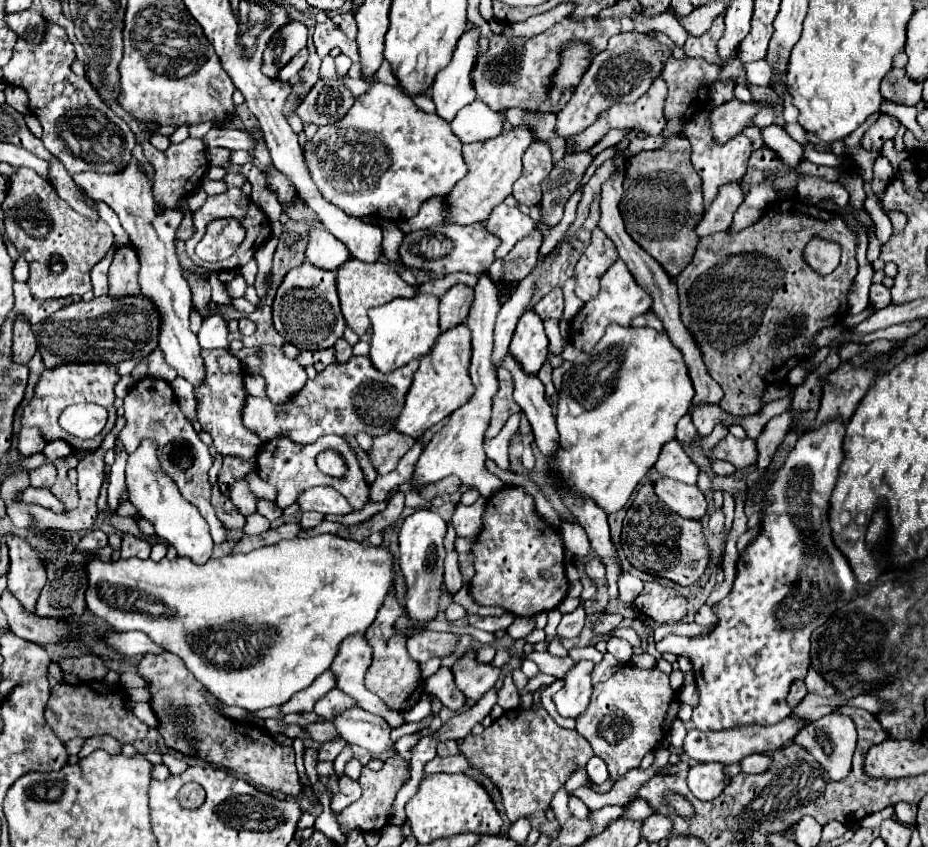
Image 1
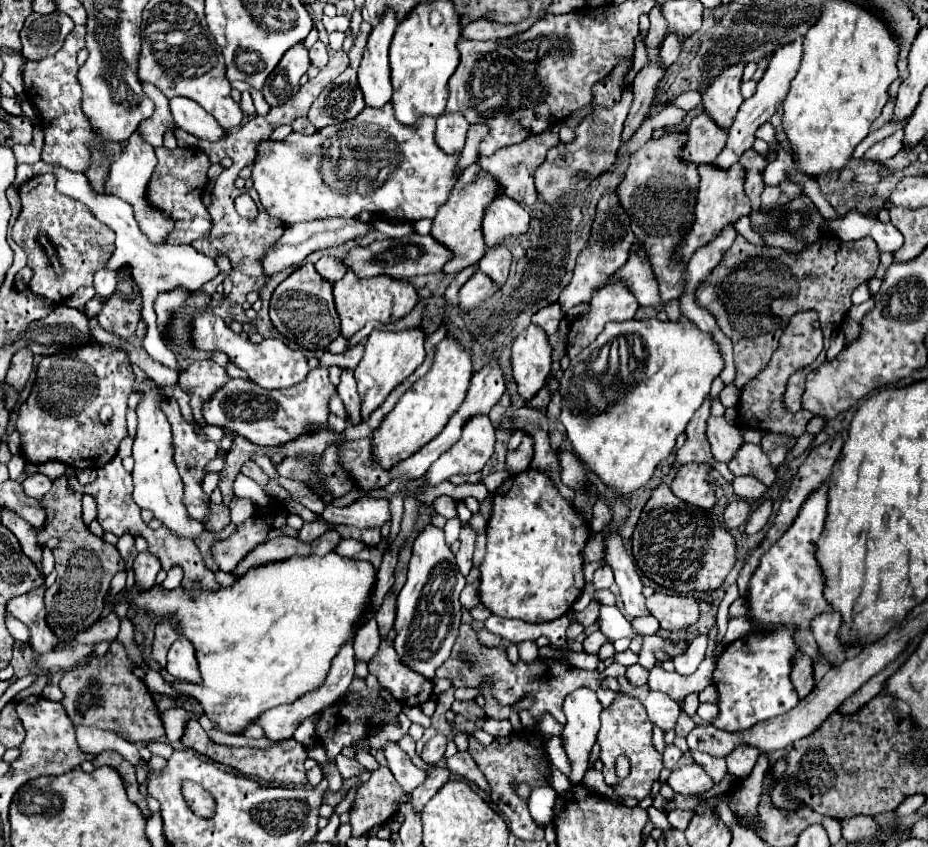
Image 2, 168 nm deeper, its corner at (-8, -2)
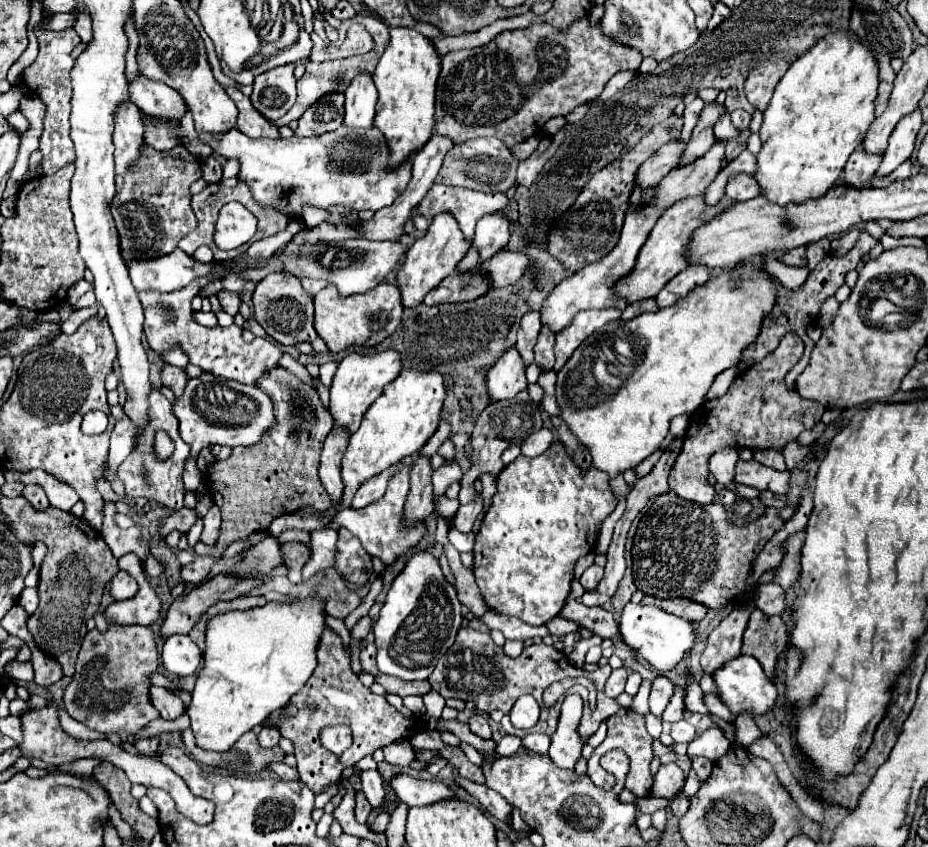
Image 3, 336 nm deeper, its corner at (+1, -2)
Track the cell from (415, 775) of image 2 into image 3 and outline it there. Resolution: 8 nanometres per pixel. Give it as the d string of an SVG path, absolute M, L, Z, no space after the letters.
M396 776L392 780L392 788L396 796L408 804L408 806L428 806L442 800L456 798L452 788L444 786L442 782L428 782L428 780L416 780L410 776Z

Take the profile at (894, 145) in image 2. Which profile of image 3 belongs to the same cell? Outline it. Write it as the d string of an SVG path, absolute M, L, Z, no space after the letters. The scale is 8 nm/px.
M864 150L852 152L846 162L842 182L856 190L870 188L870 178L876 172L876 166L880 166L880 158L882 154L864 154Z

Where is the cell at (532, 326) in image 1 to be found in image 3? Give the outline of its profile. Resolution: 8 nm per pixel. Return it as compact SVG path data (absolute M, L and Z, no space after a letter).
M516 348L504 352L500 360L488 370L486 386L490 402L510 400L528 386L526 366L524 362L520 362L520 354L516 354Z

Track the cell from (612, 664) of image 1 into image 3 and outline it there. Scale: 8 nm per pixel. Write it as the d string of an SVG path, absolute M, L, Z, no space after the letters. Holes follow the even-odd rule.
M464 626L458 630L458 636L456 636L456 642L448 648L448 652L440 658L440 662L436 664L434 672L430 674L430 682L432 682L432 688L444 696L444 698L458 698L462 702L472 702L480 712L492 712L492 710L502 710L504 712L504 718L502 718L502 728L506 734L510 736L518 736L522 738L524 734L528 732L542 732L542 734L548 734L552 736L556 732L556 726L558 726L558 704L554 708L546 708L542 704L542 692L556 680L564 680L564 678L578 678L578 676L586 676L590 678L594 684L596 684L596 712L592 714L592 726L588 726L588 738L598 730L600 722L612 714L616 714L618 710L618 704L616 700L608 698L604 694L604 684L610 676L612 668L606 664L606 666L600 666L598 670L594 672L586 672L582 668L576 668L568 662L568 658L558 652L556 648L552 646L546 646L544 642L534 642L534 644L528 644L524 648L524 652L518 656L518 658L508 658L500 646L496 646L490 638L490 634L486 632L478 632L470 626ZM524 694L530 694L538 700L540 704L540 720L536 726L532 726L530 730L518 730L512 726L510 722L510 710L514 706L514 702L524 696Z

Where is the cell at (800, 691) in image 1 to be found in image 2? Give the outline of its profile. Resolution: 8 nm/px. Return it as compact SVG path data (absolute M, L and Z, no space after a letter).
M803 652L797 654L797 658L795 658L791 682L793 682L799 698L805 698L815 688L815 680L813 680L813 660L807 654L803 654Z

